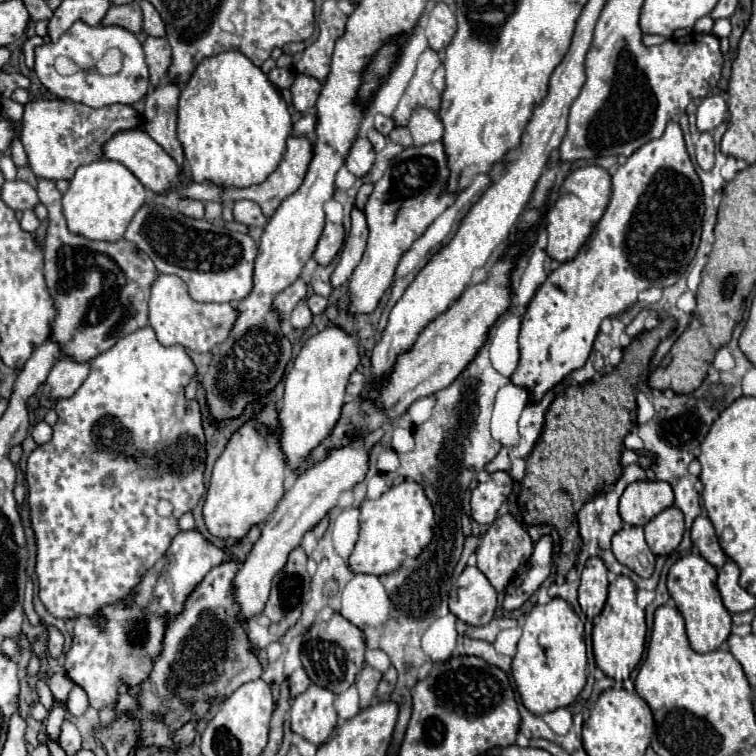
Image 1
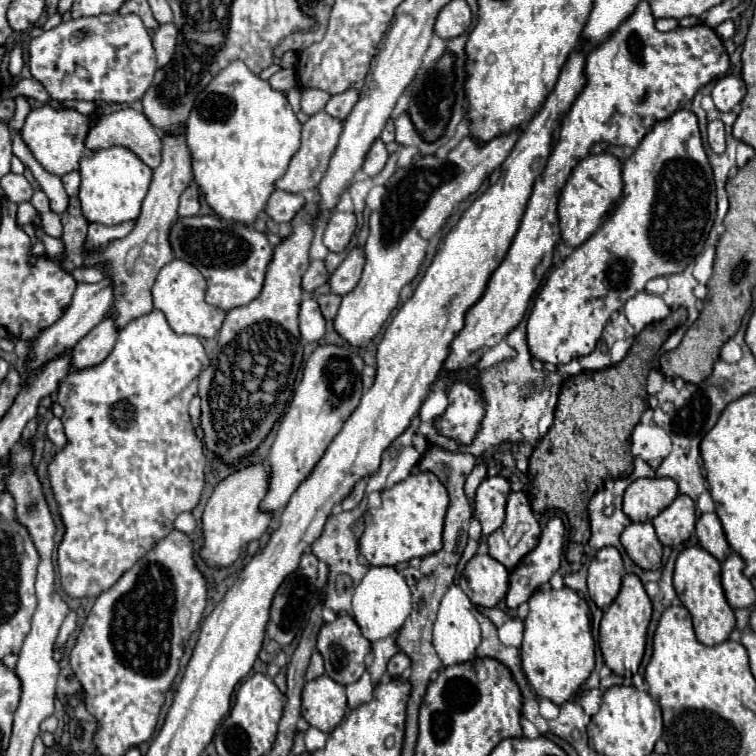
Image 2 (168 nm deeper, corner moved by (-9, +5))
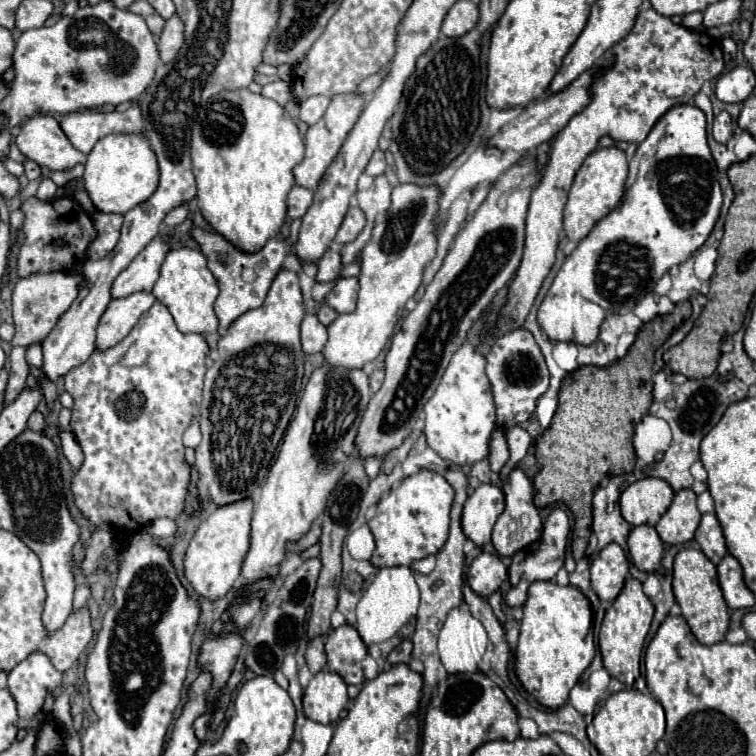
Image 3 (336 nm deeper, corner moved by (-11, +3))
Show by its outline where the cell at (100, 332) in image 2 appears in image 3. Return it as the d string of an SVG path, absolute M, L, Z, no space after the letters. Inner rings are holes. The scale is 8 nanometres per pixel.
M135 292L127 298L113 298L97 328L97 348L105 350L121 342L153 302L155 296L151 292Z

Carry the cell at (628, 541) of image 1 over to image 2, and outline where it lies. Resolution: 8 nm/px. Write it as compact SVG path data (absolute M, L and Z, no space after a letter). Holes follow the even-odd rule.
M651 522L631 524L621 532L621 544L629 558L643 570L657 570L661 566L663 546Z

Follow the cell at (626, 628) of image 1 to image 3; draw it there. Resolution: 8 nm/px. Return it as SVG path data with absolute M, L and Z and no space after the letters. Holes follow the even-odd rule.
M629 576L625 580L621 594L615 598L611 608L605 612L601 632L599 632L599 650L603 656L605 670L627 686L631 686L635 678L640 676L641 652L643 652L643 642L649 632L651 620L653 620L653 604L643 594L641 582Z

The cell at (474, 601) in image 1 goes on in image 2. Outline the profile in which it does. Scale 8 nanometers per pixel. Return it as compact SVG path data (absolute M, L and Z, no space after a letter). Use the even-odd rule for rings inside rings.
M477 554L467 562L459 586L475 606L493 608L507 592L509 572L489 554Z

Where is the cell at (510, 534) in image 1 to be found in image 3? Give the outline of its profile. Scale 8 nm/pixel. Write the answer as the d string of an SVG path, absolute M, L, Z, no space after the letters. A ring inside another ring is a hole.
M521 468L511 470L509 478L503 482L503 494L505 494L505 510L499 516L497 524L493 526L493 546L501 556L513 556L523 546L529 546L531 542L539 540L539 534L543 532L543 522L533 504L531 480L525 476Z

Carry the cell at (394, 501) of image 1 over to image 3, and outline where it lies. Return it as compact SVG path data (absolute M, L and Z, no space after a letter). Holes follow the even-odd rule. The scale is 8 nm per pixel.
M419 470L407 476L397 488L383 496L377 504L377 514L367 524L375 536L375 552L371 564L385 566L411 566L429 554L437 554L449 534L449 510L453 504L453 486L437 472Z

